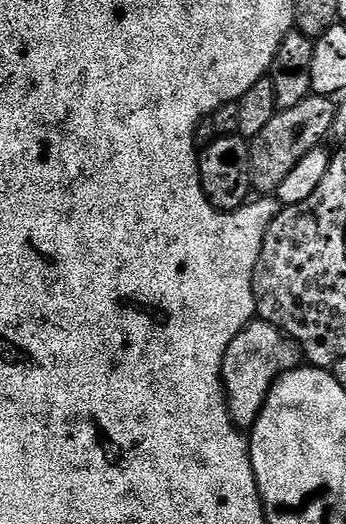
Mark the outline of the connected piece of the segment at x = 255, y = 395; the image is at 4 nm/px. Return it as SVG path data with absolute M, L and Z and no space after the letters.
M253 319L247 324L236 338L228 346L224 354L222 363L222 389L226 392L226 405L230 408L230 416L234 419L235 424L243 430L249 430L254 427L256 418L268 398L268 390L280 379L285 372L291 372L293 368L299 367L300 349L281 328L272 326L266 320Z

